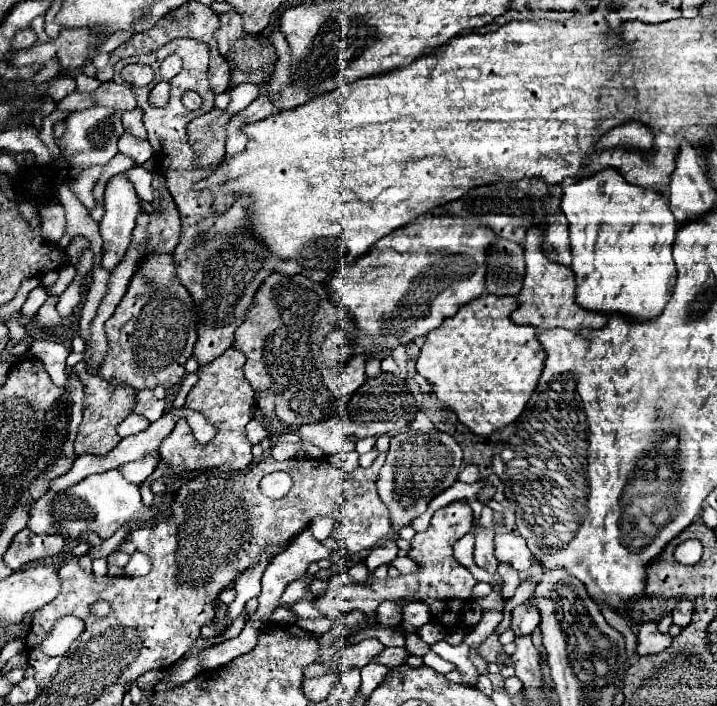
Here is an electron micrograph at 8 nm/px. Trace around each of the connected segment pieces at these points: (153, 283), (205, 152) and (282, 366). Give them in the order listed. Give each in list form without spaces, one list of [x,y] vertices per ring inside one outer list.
[[[149,253],[139,261],[135,275],[129,281],[127,293],[117,305],[113,317],[105,323],[105,333],[111,351],[107,355],[107,361],[103,361],[97,371],[99,377],[131,385],[137,391],[153,389],[157,385],[169,389],[185,377],[185,361],[193,355],[193,347],[197,343],[197,311],[189,291],[177,279],[175,261],[169,253]]]
[[[213,109],[207,115],[191,121],[187,125],[191,147],[197,151],[199,165],[219,163],[225,157],[225,141],[227,141],[227,123],[231,115],[227,111]]]
[[[271,273],[263,285],[257,289],[253,303],[243,319],[243,323],[235,331],[233,347],[243,351],[247,357],[245,377],[251,383],[253,391],[271,391],[275,397],[275,415],[287,427],[301,427],[303,423],[325,421],[327,417],[339,413],[351,399],[361,383],[365,381],[365,355],[351,355],[341,371],[329,369],[321,359],[321,345],[327,333],[335,329],[345,329],[349,323],[343,317],[343,311],[331,301],[325,283],[315,283],[305,275],[285,277],[279,273]]]

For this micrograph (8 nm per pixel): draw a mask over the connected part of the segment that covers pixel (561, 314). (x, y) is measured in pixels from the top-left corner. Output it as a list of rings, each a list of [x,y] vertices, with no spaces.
[[[533,225],[525,233],[525,263],[527,263],[527,273],[523,279],[523,289],[517,297],[519,307],[511,313],[511,319],[519,325],[535,325],[539,329],[545,327],[565,327],[565,329],[583,329],[583,327],[603,327],[607,323],[607,315],[601,311],[589,311],[583,309],[575,301],[575,273],[571,267],[565,267],[561,263],[555,263],[547,257],[547,251],[543,249],[543,225]]]

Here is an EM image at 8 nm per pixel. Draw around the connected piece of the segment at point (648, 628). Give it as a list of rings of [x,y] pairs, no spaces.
[[[643,623],[639,633],[637,633],[637,655],[647,655],[647,653],[659,653],[671,645],[671,635],[663,635],[657,631],[657,623]]]

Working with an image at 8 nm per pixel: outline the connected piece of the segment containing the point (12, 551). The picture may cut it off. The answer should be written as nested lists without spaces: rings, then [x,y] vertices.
[[[23,529],[13,537],[11,545],[3,555],[3,561],[9,569],[17,571],[29,561],[39,561],[57,555],[63,549],[63,543],[65,541],[59,535],[35,535],[33,531]]]

